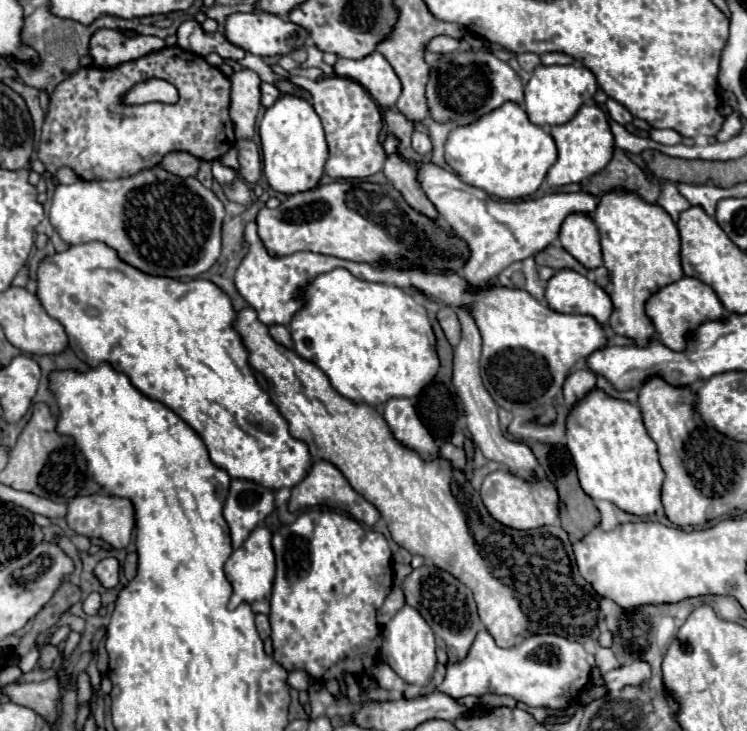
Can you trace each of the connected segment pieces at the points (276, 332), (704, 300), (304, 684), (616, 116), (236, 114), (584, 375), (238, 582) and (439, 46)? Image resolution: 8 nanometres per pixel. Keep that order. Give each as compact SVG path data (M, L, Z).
M272 325L272 327L270 327L270 335L272 335L272 339L274 339L276 343L284 345L286 349L292 349L292 347L294 347L288 327L284 327L284 325Z
M682 277L680 281L660 289L646 303L646 315L652 319L660 341L672 351L684 351L688 347L692 331L696 331L702 323L726 319L724 313L726 311L720 303L718 295L714 293L714 289L708 287L706 283L702 283L700 279L692 279L692 277Z
M293 671L287 678L287 684L298 691L307 690L310 681L310 677L304 671Z
M608 99L608 101L606 101L606 109L608 109L610 119L616 121L616 123L620 123L620 125L626 125L626 123L632 121L630 111L628 111L624 105L620 105L618 101L614 101L614 99Z
M240 69L232 77L232 103L230 115L234 121L236 139L252 139L254 121L260 111L260 77L250 69Z
M574 371L566 377L564 383L564 401L566 407L570 409L580 397L584 397L590 389L596 387L596 377L590 371Z
M256 527L252 535L244 541L240 549L236 549L230 559L226 561L226 577L234 587L234 595L230 599L232 607L238 607L240 603L248 603L254 613L268 613L270 611L270 593L272 593L272 581L274 581L274 551L272 551L272 531L268 527Z
M438 35L438 37L432 37L428 43L426 43L426 51L432 51L432 53L442 53L442 51L454 51L458 49L458 41L448 37L448 35Z

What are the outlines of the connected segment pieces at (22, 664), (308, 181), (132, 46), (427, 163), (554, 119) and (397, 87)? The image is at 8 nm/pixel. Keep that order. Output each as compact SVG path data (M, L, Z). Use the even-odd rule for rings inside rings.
M49 638L41 645L35 646L28 655L24 655L20 661L18 661L18 667L22 669L22 673L30 673L32 669L34 669L34 665L36 665L36 661L39 659L40 651L44 645L48 643Z
M282 95L270 109L266 109L258 131L262 137L264 175L274 191L296 195L310 191L320 183L328 161L328 145L320 117L308 101L294 95Z
M98 29L90 37L90 57L92 65L100 69L114 69L122 63L136 61L152 51L160 51L164 39L160 37L126 37L114 29Z
M430 159L414 163L418 183L426 197L434 203L444 221L456 231L460 239L468 243L470 257L462 269L464 279L470 287L486 287L496 283L496 275L526 257L534 257L544 251L552 241L558 239L564 219L572 213L592 215L600 203L598 197L578 191L578 193L550 193L540 199L526 201L496 201L486 191L464 183L456 173L432 163Z
M540 65L532 73L532 79L524 87L524 105L530 121L534 125L556 125L556 123L568 123L572 115L584 105L594 99L598 91L598 83L592 71L588 71L584 65Z
M372 53L368 55L368 59L358 61L338 59L334 71L340 77L348 77L360 83L380 107L392 107L400 97L402 83L392 65L380 53Z

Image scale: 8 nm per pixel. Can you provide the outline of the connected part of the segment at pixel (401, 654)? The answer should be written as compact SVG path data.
M404 605L394 617L392 623L384 625L384 643L380 649L382 661L386 661L406 683L410 685L420 685L426 687L434 679L436 671L436 641L434 641L434 631L432 627L422 619L422 615L410 607Z

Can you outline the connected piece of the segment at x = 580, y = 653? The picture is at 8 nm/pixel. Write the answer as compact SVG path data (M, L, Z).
M480 631L472 643L468 659L450 665L438 689L450 697L496 693L510 695L528 707L566 709L578 701L580 691L590 679L592 667L594 655L590 655L580 643L558 635L532 635L516 647L500 649L488 631Z

